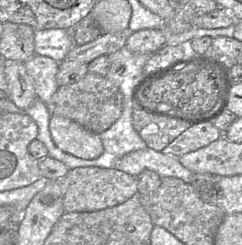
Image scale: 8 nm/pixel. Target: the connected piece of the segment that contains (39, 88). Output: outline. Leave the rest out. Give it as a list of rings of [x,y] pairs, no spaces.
[[[34,55],[25,62],[25,68],[33,80],[37,99],[46,104],[59,88],[56,82],[59,63],[50,57]]]

